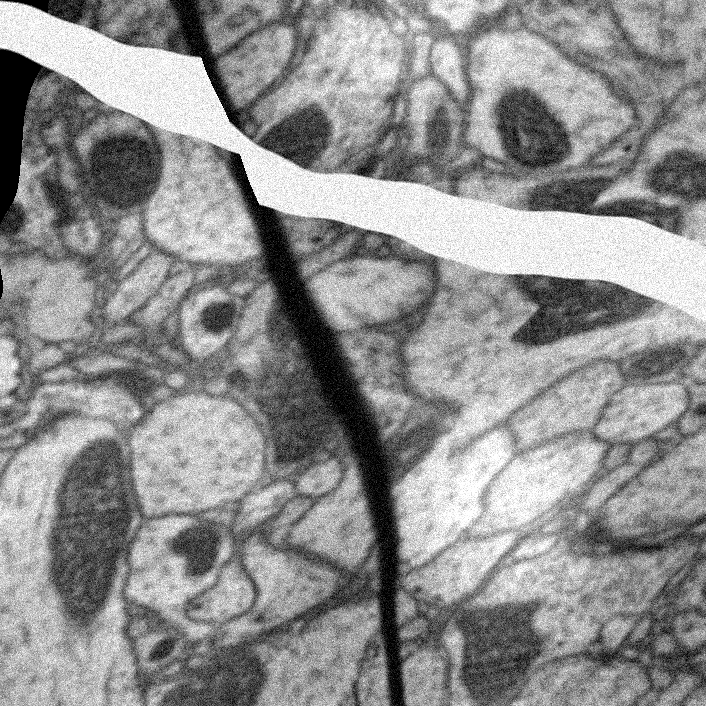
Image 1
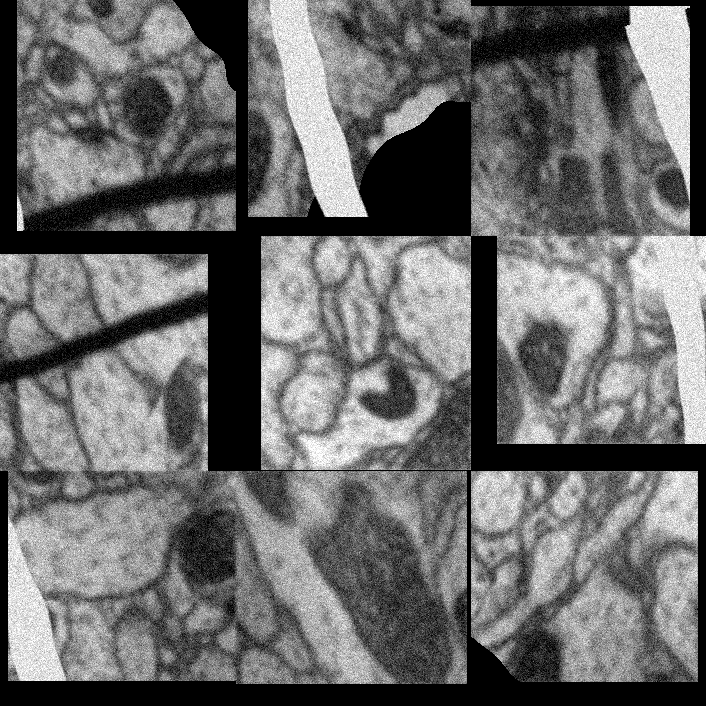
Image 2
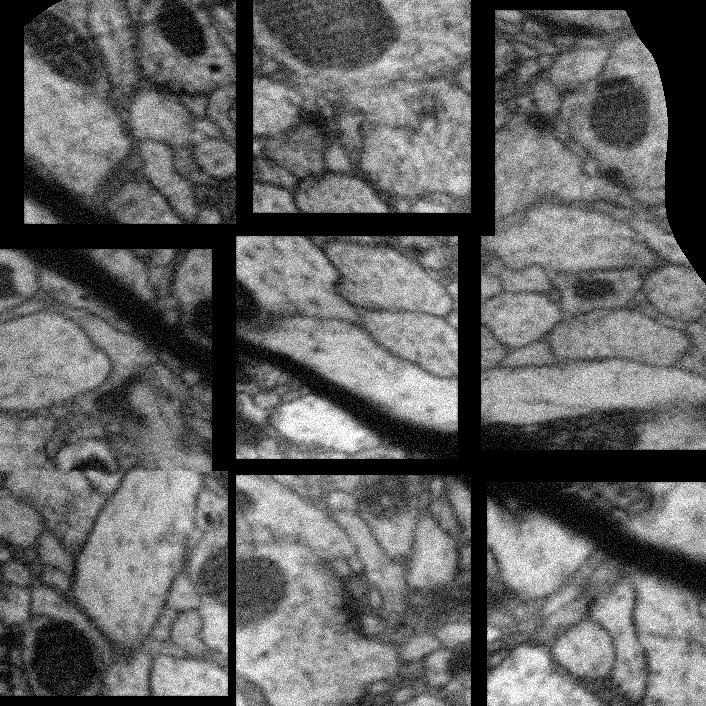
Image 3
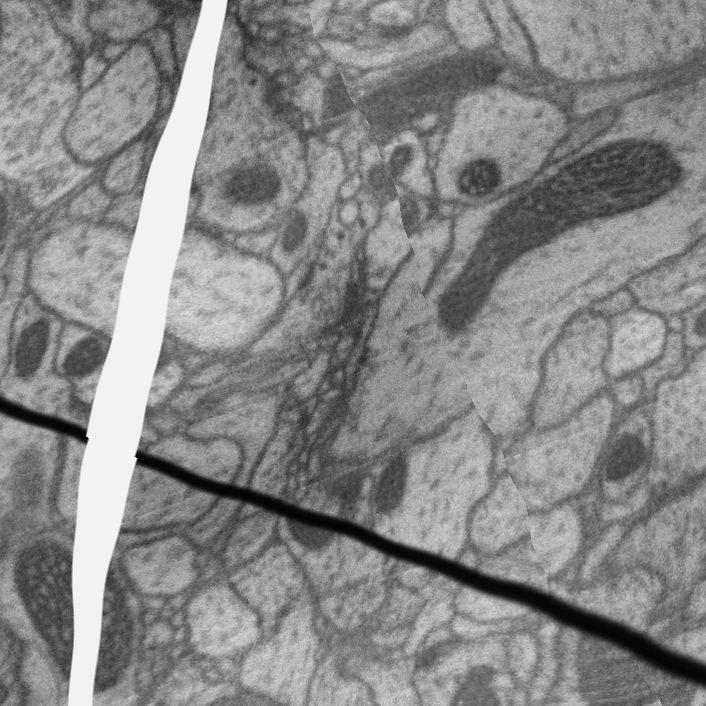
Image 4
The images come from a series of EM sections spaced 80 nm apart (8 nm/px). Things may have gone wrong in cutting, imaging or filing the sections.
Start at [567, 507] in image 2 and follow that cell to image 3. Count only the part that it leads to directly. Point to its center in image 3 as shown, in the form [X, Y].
[215, 157]

